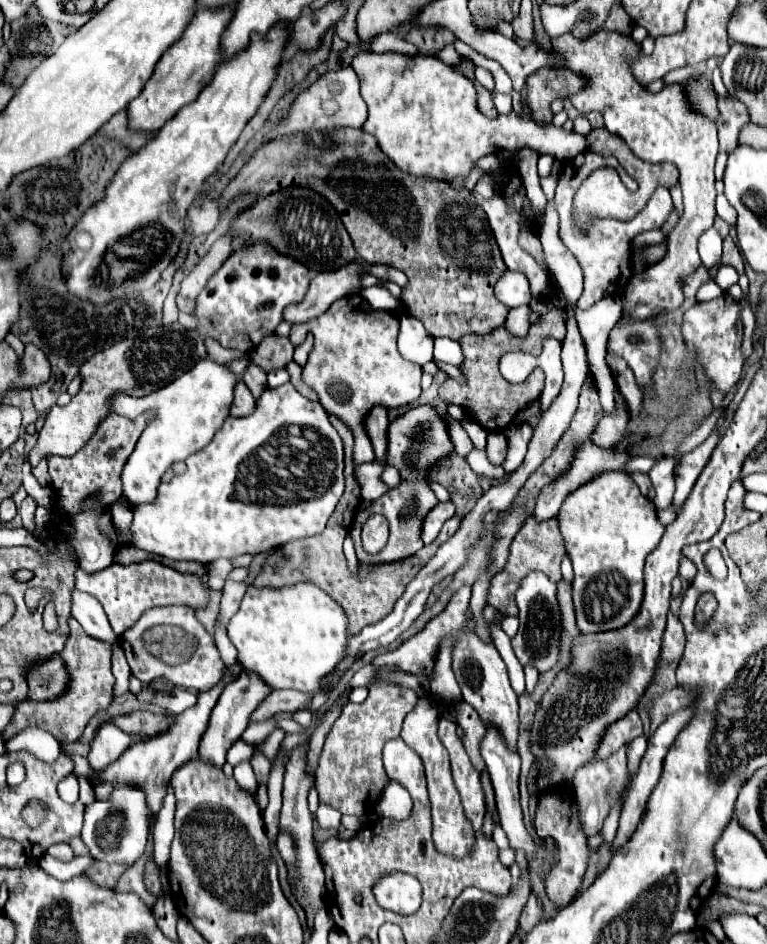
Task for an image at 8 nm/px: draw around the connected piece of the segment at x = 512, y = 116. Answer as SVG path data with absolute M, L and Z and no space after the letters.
M361 52L353 58L351 66L355 68L361 80L361 96L369 106L369 118L363 124L363 130L375 136L379 148L407 174L429 176L435 180L467 176L477 158L493 154L499 146L503 150L519 150L523 146L531 146L539 154L553 154L557 160L565 162L575 158L579 152L587 148L587 140L577 132L565 132L553 124L539 126L535 122L519 118L515 112L499 116L497 120L485 118L477 108L477 94L473 82L459 74L453 66L443 64L435 56L407 56L399 52Z

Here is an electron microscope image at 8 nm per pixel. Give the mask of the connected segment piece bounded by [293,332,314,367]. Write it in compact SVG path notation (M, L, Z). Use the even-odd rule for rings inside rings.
M311 332L307 334L305 341L295 348L293 359L300 366L304 366L307 362L308 355L313 348L314 337Z

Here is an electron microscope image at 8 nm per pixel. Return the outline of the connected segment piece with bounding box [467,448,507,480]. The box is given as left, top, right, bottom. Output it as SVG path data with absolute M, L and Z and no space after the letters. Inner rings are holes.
M475 448L475 450L467 456L467 462L469 462L469 466L471 466L477 474L481 474L481 476L497 478L497 480L501 480L501 478L507 476L507 472L503 470L503 466L493 466L493 464L487 460L487 456L485 456L483 450L477 450L477 448Z

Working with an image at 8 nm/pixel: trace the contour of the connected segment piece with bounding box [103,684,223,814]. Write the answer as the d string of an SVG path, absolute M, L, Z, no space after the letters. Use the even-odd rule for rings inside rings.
M217 684L213 690L209 692L199 692L197 694L197 704L189 710L185 710L175 726L171 726L171 730L151 738L151 740L145 740L145 742L139 742L139 746L131 746L131 750L125 750L105 772L103 776L105 778L111 778L113 786L139 786L139 790L143 790L143 794L147 796L147 808L151 812L159 812L161 806L163 806L163 798L167 794L167 784L171 780L171 774L183 766L183 762L189 762L191 758L197 756L197 744L199 744L199 738L201 734L205 732L207 724L209 724L209 714L213 710L213 706L217 704L217 698L219 694L223 692L223 686Z

